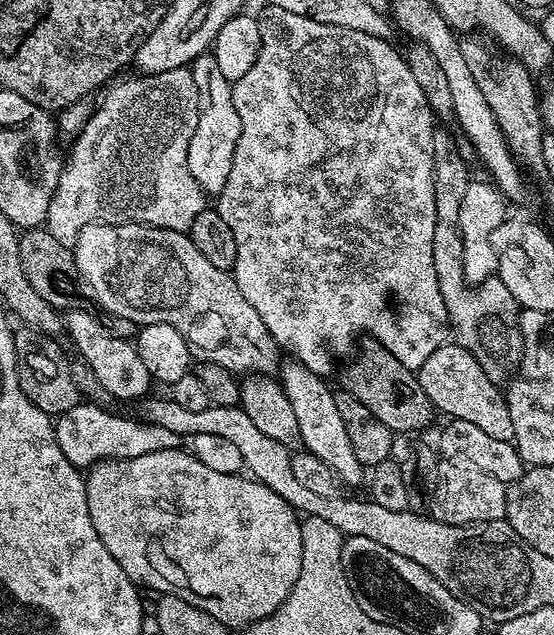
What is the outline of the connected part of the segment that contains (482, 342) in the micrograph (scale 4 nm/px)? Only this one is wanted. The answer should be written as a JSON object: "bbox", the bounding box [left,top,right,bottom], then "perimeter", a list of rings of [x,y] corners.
{"bbox":[433,144,521,383],"perimeter":[[[441,144],[433,148],[433,183],[435,184],[435,240],[433,241],[433,259],[435,260],[435,276],[439,284],[439,292],[443,296],[443,304],[447,308],[449,328],[452,337],[458,346],[467,348],[475,360],[479,360],[479,368],[487,372],[487,376],[493,382],[504,383],[516,371],[521,362],[521,329],[519,320],[521,310],[518,307],[515,296],[507,292],[507,284],[499,277],[488,278],[476,284],[470,284],[465,280],[463,272],[463,240],[459,228],[459,207],[463,205],[463,196],[467,192],[467,184],[471,181],[469,166],[461,159],[457,150],[444,150]]]}

